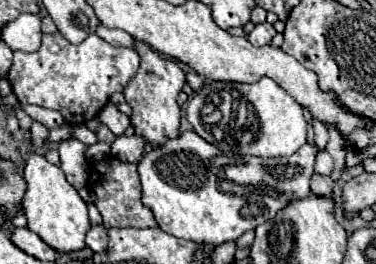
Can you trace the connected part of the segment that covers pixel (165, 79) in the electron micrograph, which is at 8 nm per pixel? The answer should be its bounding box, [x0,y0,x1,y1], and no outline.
[124,41,186,145]

